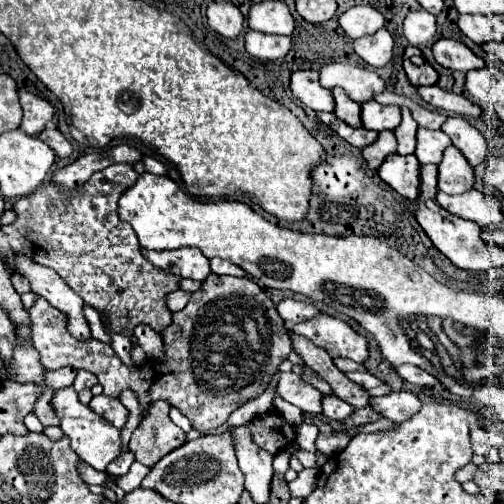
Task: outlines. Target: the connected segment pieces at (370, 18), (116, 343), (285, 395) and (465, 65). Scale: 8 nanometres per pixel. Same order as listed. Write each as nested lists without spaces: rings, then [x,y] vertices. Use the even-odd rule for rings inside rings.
[[[352,6],[340,14],[338,24],[352,40],[356,40],[384,28],[384,16],[372,6]]]
[[[110,334],[112,336],[112,348],[114,352],[120,356],[120,360],[128,366],[128,368],[134,368],[136,364],[132,362],[132,356],[130,356],[130,350],[132,350],[132,340],[130,336],[116,336],[116,334]]]
[[[282,372],[280,374],[276,394],[282,400],[298,406],[302,412],[322,412],[322,406],[320,406],[322,394],[316,388],[312,388],[310,384],[306,384],[294,372]]]
[[[440,38],[432,46],[432,52],[434,52],[434,60],[440,66],[450,68],[450,70],[468,72],[472,68],[484,68],[486,66],[484,60],[478,58],[468,46],[464,46],[458,40],[452,40],[452,38]]]

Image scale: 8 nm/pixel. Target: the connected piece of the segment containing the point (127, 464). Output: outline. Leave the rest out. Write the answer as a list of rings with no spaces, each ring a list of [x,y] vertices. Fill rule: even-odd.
[[[122,452],[110,466],[108,466],[108,470],[112,470],[112,474],[116,474],[116,476],[122,476],[122,474],[126,474],[134,462],[134,454],[132,452]]]

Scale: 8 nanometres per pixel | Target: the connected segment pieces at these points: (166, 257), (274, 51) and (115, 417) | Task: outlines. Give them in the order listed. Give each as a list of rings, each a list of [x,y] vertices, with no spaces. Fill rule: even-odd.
[[[178,248],[178,250],[164,250],[164,252],[152,252],[144,250],[144,256],[162,270],[168,270],[180,278],[192,278],[192,280],[206,280],[210,274],[208,258],[198,248]]]
[[[248,30],[246,50],[250,56],[260,60],[278,60],[284,58],[290,50],[290,36],[272,36],[272,34]]]
[[[106,394],[94,396],[90,402],[90,408],[100,414],[104,420],[108,420],[110,424],[114,424],[118,430],[124,428],[126,420],[128,420],[128,410],[122,406],[122,402],[118,398],[110,398]]]

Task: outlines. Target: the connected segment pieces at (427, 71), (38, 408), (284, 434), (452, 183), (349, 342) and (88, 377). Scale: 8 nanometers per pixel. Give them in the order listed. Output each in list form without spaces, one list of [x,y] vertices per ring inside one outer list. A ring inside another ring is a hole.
[[[408,46],[404,50],[404,70],[406,70],[406,76],[408,76],[412,86],[428,86],[428,84],[432,86],[432,84],[438,82],[438,72],[428,62],[424,62],[418,52],[420,50],[414,48],[414,46]],[[416,58],[420,58],[420,62]]]
[[[52,388],[38,392],[38,400],[36,400],[32,412],[34,412],[36,418],[42,422],[42,426],[60,426],[60,418],[56,416],[54,408],[50,406],[52,396],[54,396],[54,390],[52,390]]]
[[[268,412],[252,418],[248,429],[254,442],[272,455],[286,448],[296,438],[294,428],[282,416],[268,414]]]
[[[454,146],[444,150],[442,162],[438,164],[438,190],[444,194],[464,194],[474,188],[474,172],[466,158]]]
[[[320,314],[308,322],[294,324],[292,332],[312,338],[312,342],[316,342],[316,346],[328,350],[328,354],[332,358],[344,356],[358,364],[364,364],[370,356],[368,340],[362,334],[354,332],[344,320],[334,318],[334,316]]]
[[[78,370],[78,374],[76,374],[76,380],[74,380],[74,390],[76,392],[80,392],[80,390],[84,390],[84,388],[92,388],[94,384],[98,384],[98,378],[92,374],[92,372],[84,372],[84,370]]]

